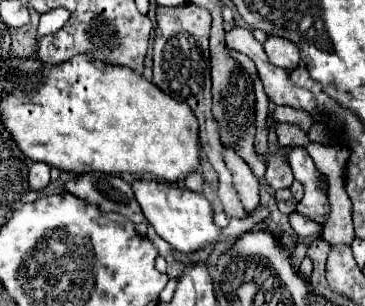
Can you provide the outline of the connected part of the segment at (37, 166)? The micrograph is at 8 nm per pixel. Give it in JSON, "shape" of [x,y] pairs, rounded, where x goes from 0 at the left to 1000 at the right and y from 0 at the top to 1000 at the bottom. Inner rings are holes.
{"shape":[[[96,529],[79,556],[79,601],[85,601],[85,621],[107,627],[118,621],[129,601],[134,601],[134,542],[118,536],[118,529]]]}

